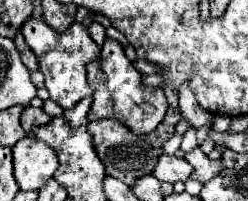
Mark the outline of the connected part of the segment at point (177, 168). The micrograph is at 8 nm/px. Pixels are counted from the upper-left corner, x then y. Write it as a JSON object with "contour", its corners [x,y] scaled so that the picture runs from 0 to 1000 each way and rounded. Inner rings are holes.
{"contour":[[[653,766],[653,786],[637,786],[637,826],[621,836],[613,866],[653,905],[718,905],[718,896],[742,905],[774,866],[774,826],[742,786]]]}

